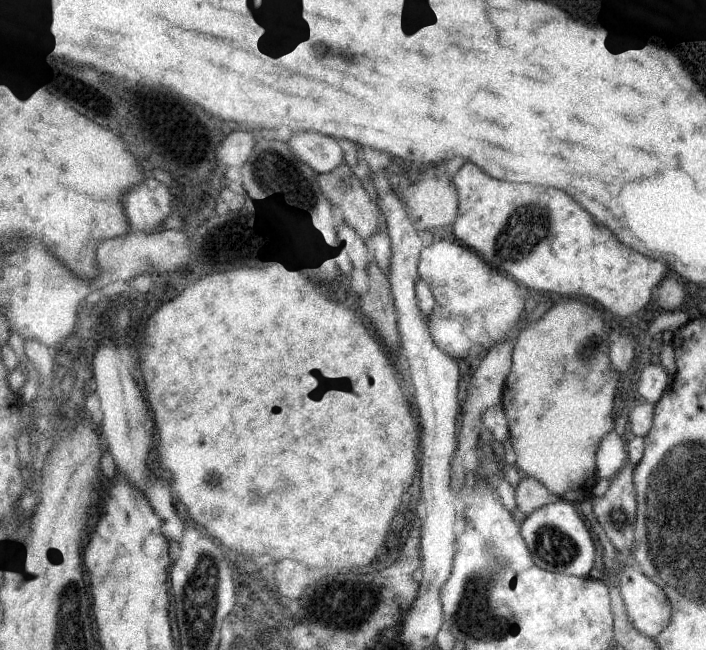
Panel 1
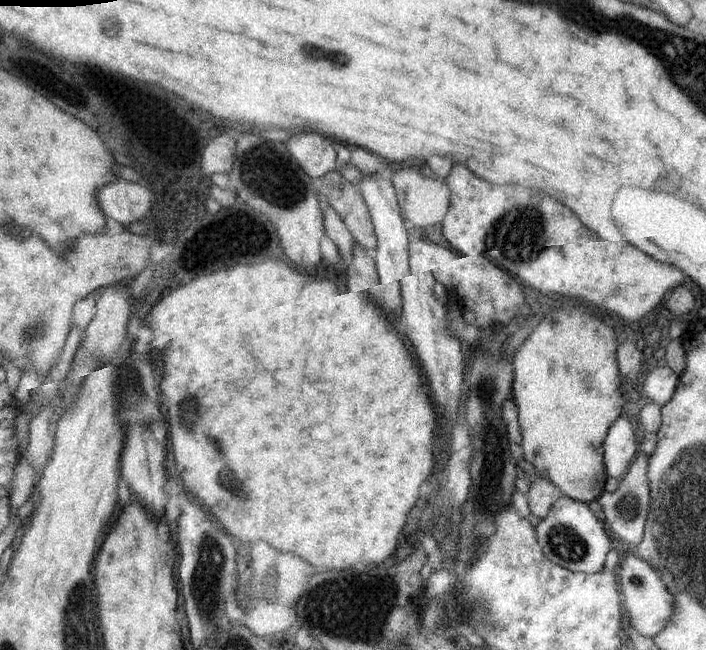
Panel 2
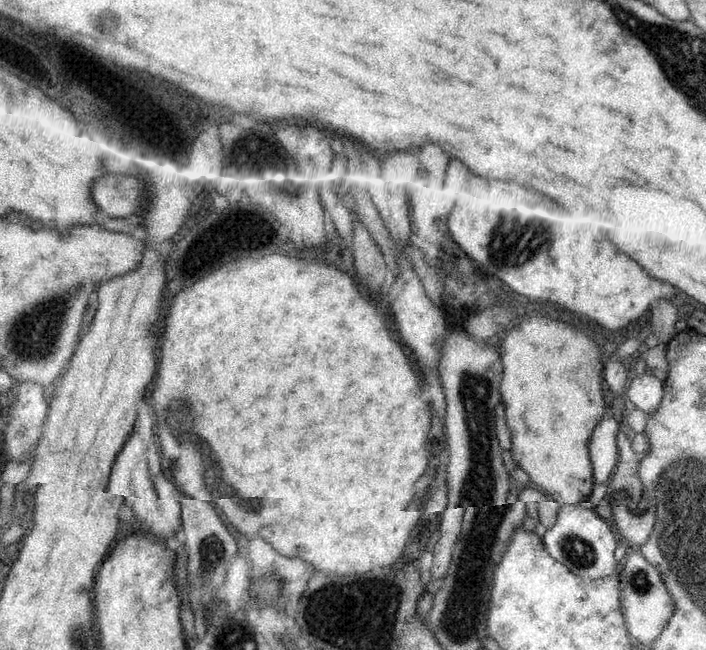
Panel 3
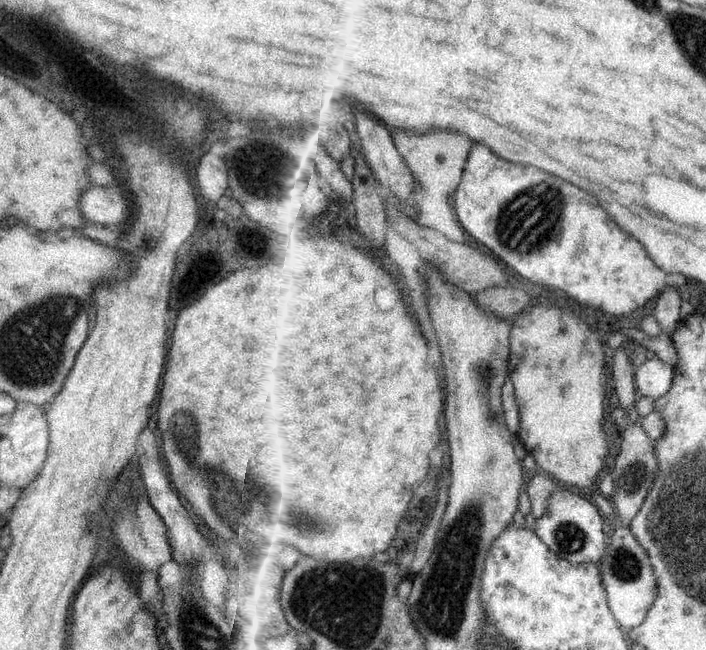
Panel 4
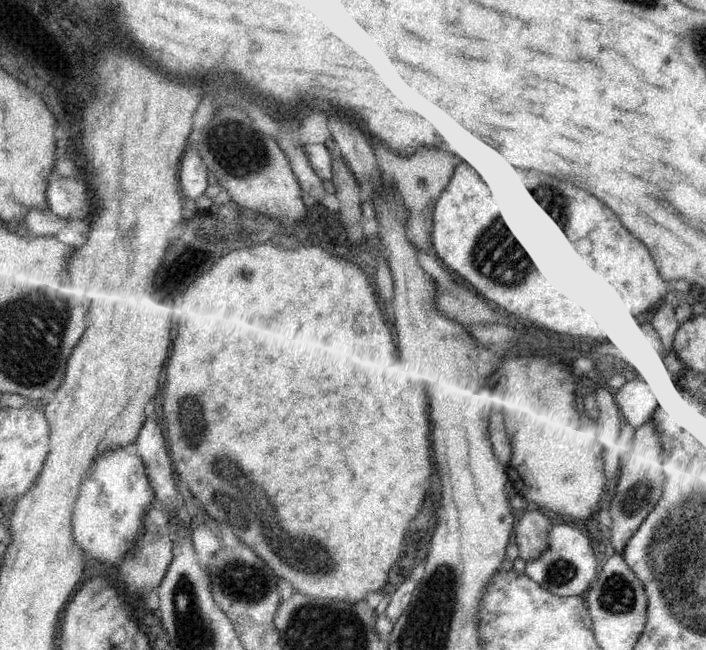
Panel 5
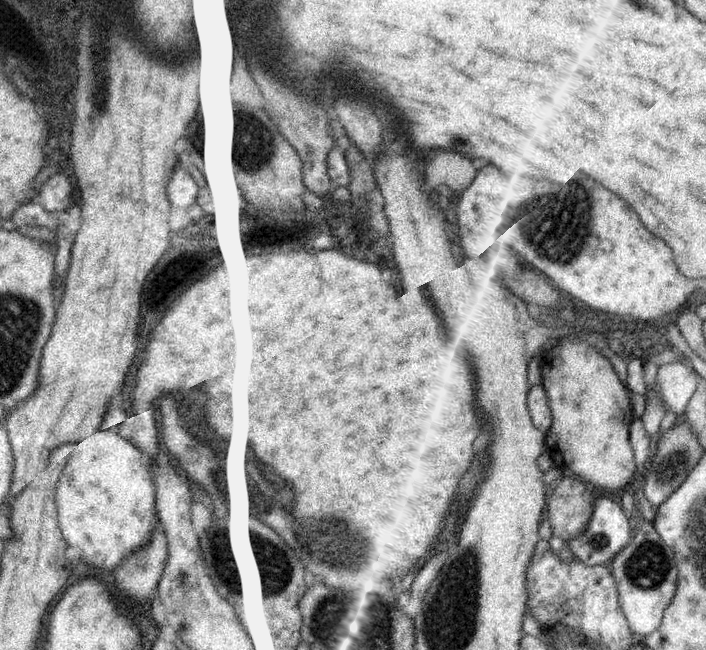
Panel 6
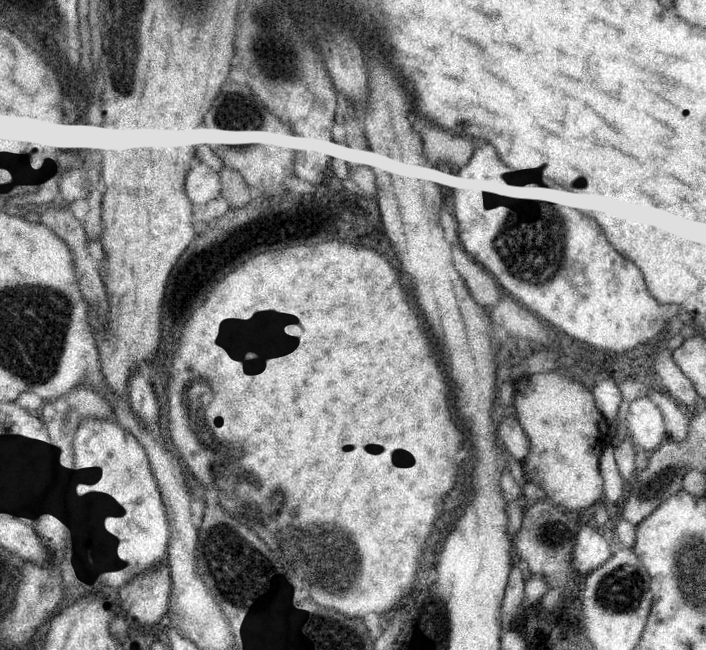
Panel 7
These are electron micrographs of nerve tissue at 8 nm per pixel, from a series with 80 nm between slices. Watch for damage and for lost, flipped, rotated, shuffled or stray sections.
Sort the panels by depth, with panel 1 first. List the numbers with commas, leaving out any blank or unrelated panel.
1, 2, 3, 4, 5, 6, 7

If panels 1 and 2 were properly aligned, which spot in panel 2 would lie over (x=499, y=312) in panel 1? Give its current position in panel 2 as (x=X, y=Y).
(x=509, y=310)

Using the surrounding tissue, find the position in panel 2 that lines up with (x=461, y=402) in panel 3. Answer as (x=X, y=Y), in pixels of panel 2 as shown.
(x=475, y=399)

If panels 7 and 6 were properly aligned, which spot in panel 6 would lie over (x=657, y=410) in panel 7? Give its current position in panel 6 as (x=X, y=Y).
(x=685, y=380)

